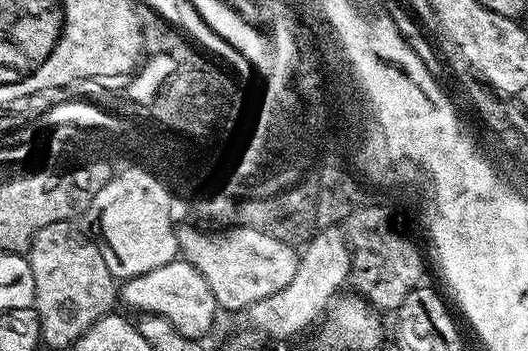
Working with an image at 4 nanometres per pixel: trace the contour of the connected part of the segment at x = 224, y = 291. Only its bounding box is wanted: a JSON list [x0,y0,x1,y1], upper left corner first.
[182,227,299,311]

